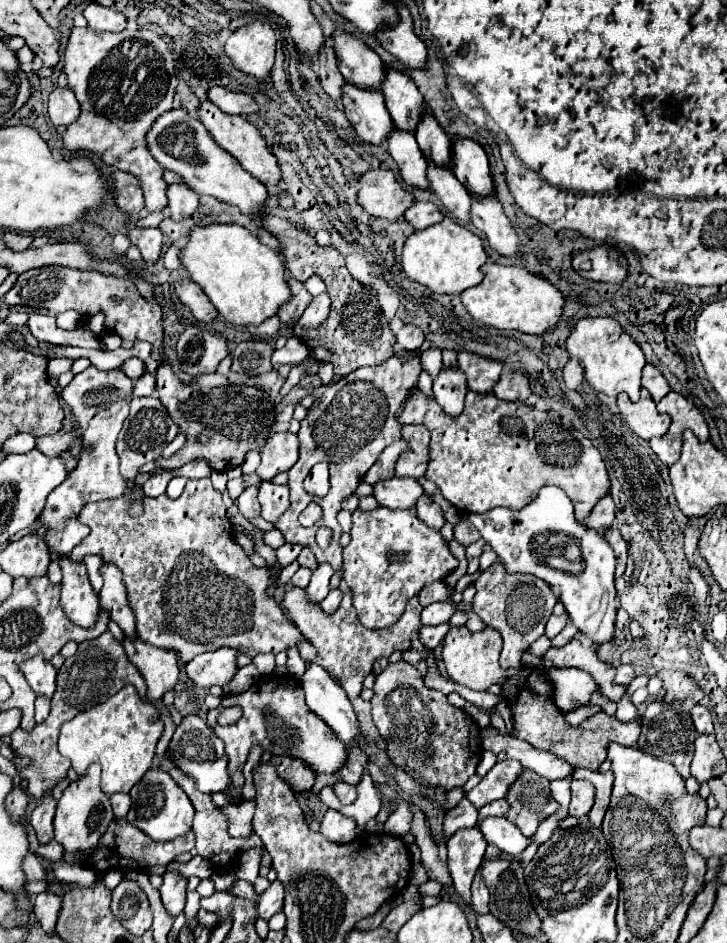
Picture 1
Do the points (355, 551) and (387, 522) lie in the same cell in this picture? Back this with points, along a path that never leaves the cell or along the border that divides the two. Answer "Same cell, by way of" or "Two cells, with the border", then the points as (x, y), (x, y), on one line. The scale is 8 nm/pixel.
Same cell, by way of (352, 549)

